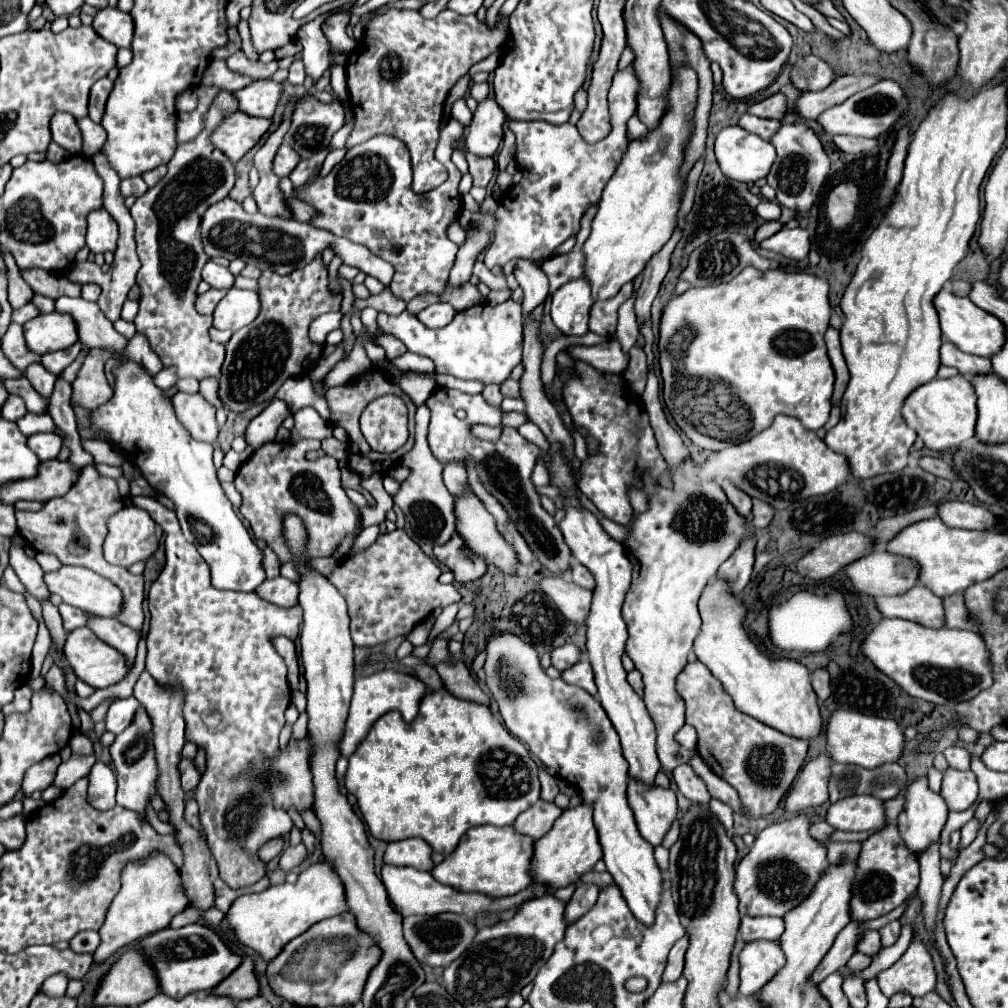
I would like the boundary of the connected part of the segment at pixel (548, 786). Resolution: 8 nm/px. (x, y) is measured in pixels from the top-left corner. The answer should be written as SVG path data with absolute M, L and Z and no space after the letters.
M541 768L539 780L541 780L541 798L543 798L543 800L553 800L553 798L557 796L557 792L559 792L559 788L557 788L557 778L551 776L547 770Z

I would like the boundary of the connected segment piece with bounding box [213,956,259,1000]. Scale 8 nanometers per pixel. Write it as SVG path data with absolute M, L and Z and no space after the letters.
M247 956L243 960L243 964L229 978L225 978L213 992L219 996L231 996L235 1000L249 1000L249 998L259 996L255 960L251 956Z

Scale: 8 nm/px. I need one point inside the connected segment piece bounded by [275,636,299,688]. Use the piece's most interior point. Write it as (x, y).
(286, 648)

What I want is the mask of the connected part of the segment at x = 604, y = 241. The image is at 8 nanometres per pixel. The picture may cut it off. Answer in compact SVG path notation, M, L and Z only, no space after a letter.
M681 64L675 70L671 66L667 110L653 130L649 130L643 138L629 142L613 176L605 184L603 198L591 224L591 234L583 246L583 276L591 282L597 300L615 296L625 282L631 282L639 272L643 272L651 256L665 246L677 228L677 214L687 190L687 180L677 174L677 154L681 150L683 166L683 150L687 148L687 140L691 140L695 128L691 120L695 106L697 72L687 64Z

